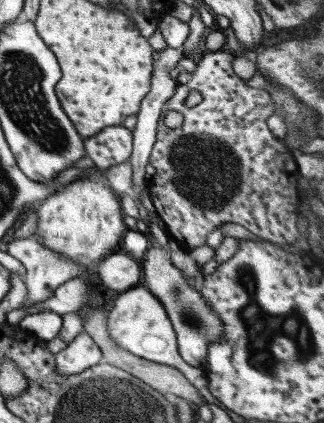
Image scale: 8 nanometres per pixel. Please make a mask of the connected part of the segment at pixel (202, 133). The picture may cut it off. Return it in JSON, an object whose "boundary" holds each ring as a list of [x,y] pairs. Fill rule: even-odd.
{"boundary":[[[225,51],[201,53],[195,59],[190,80],[186,84],[176,84],[172,96],[162,105],[163,114],[168,110],[180,112],[182,123],[170,129],[162,122],[163,116],[159,118],[148,158],[154,175],[148,179],[147,194],[168,237],[186,250],[204,246],[206,235],[226,222],[246,226],[248,232],[276,245],[292,245],[301,238],[296,229],[300,174],[290,150],[270,133],[266,125],[266,119],[275,108],[266,90],[248,86],[232,71],[232,59],[233,56]],[[191,90],[202,94],[202,102],[192,108],[184,108],[182,101]]]}

